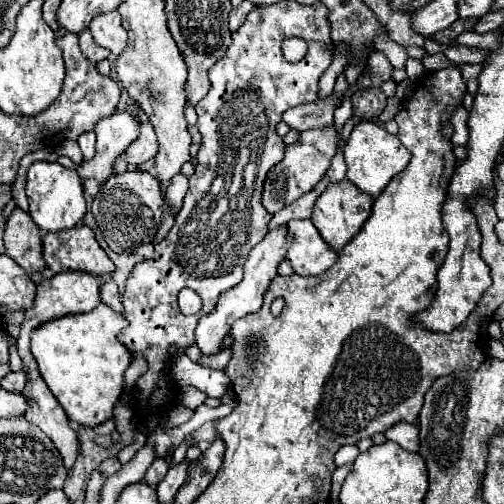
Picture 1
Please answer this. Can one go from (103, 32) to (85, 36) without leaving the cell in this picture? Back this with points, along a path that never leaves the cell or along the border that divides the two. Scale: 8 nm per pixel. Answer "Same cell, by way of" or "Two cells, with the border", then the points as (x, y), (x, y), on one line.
Two cells, with the border (89, 29), (92, 32), (92, 35), (94, 36), (94, 41), (96, 41), (96, 43), (98, 43), (99, 46), (109, 49), (111, 53)

